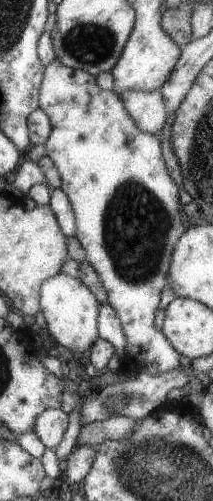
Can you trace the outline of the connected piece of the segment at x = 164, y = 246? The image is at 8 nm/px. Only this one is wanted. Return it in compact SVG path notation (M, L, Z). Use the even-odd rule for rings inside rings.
M53 59L47 66L44 66L42 81L39 89L38 108L41 109L49 119L50 133L45 139L45 156L52 160L57 172L60 176L60 189L69 199L74 212L74 237L79 241L81 248L85 253L85 261L87 261L96 272L102 287L106 290L107 303L116 312L119 317L123 334L126 338L124 356L121 358L123 370L129 370L134 373L147 373L152 375L160 375L167 371L176 369L179 366L179 353L167 342L163 336L161 329L155 328L153 318L157 304L161 298L161 289L166 284L166 272L170 263L170 256L175 242L179 235L185 230L181 224L180 204L177 195L178 187L173 183L173 180L167 174L163 156L161 155L161 143L159 137L150 135L149 133L141 132L135 126L129 113L123 106L123 101L113 91L102 90L95 85L95 77L80 71L79 69L69 69L63 66L58 60Z

